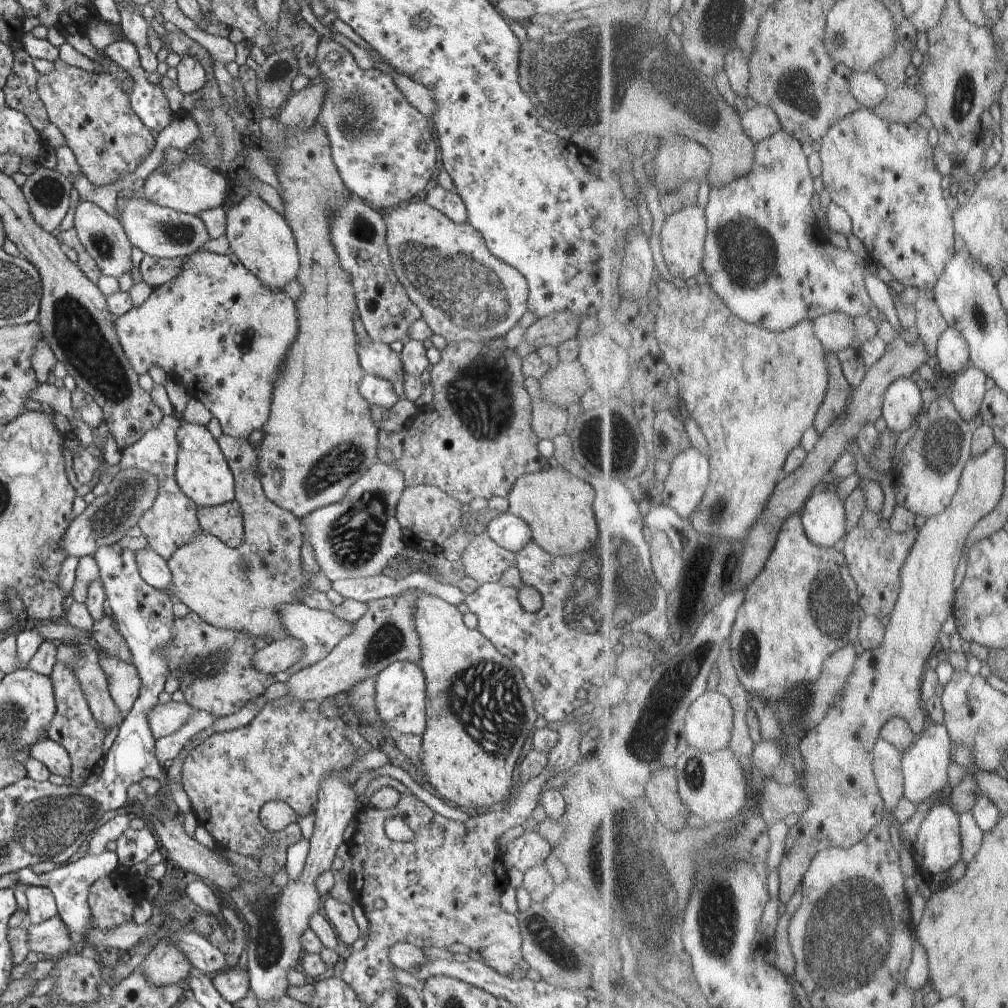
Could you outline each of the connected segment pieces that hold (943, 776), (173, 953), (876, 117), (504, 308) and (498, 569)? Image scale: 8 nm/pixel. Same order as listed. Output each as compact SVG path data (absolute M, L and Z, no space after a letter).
M937 723L921 735L917 744L905 754L906 795L917 806L939 797L950 784L950 766L955 763L955 740L947 724Z
M168 940L154 942L150 954L139 967L140 974L158 988L185 983L190 968L193 968L182 950Z
M864 108L835 124L822 140L823 182L832 202L850 212L855 222L855 234L868 249L869 259L886 266L904 285L936 289L948 264L958 253L956 220L948 204L944 174L936 164L936 148L930 142L930 129L922 124L895 123L883 119L875 109Z
M408 200L406 203L400 204L398 207L392 208L386 212L381 212L384 224L386 224L387 238L386 243L388 246L388 255L391 258L392 271L396 270L395 274L400 276L400 268L406 272L406 278L412 286L418 288L420 294L424 294L428 298L428 306L436 306L440 308L458 328L462 330L472 330L476 334L478 340L471 340L472 342L480 342L483 344L488 344L490 340L496 338L504 338L508 331L516 325L516 323L522 318L522 314L528 310L527 300L529 297L529 288L527 285L527 280L524 278L524 275L516 270L513 266L506 264L504 261L501 261L498 257L494 257L492 253L489 252L484 237L481 236L480 232L476 230L469 222L468 223L457 223L454 222L451 218L448 218L443 212L432 208L426 201L414 202Z
M484 532L466 548L460 560L466 576L485 583L498 583L503 573L516 565L515 554L501 548Z

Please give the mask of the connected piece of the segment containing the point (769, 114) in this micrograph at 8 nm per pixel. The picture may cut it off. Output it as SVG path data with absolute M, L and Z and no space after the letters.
M758 104L743 115L747 131L758 141L786 130L781 116L773 106Z

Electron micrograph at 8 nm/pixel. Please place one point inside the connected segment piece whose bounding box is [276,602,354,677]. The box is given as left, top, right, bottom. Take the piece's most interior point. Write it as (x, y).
(319, 631)

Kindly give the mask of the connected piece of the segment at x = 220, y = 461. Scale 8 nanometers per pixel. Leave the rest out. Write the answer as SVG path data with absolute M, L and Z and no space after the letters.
M182 421L180 428L176 430L176 440L178 455L174 480L178 488L198 507L212 507L234 501L235 484L232 472L208 429Z

